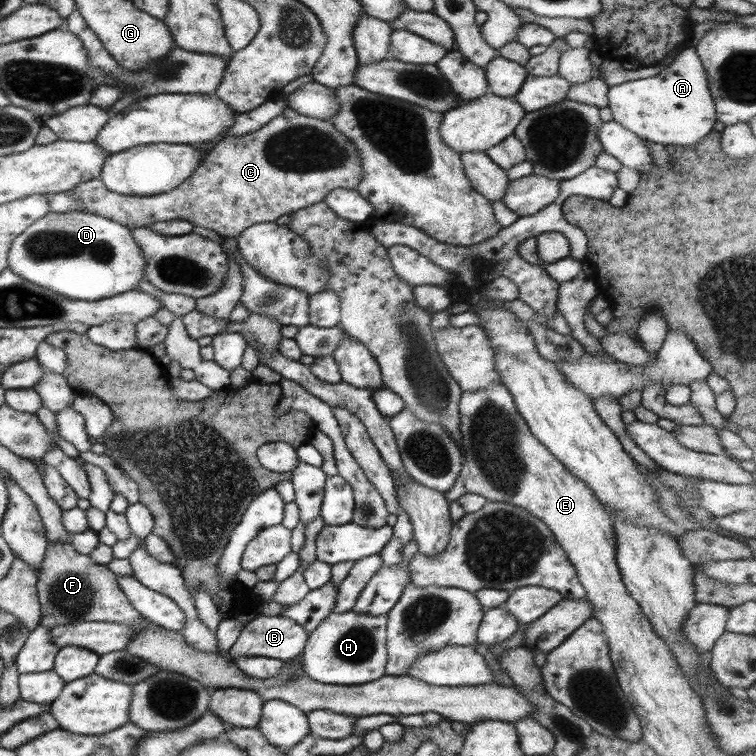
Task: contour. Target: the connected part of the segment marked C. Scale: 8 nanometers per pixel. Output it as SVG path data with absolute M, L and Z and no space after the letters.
M285 107L265 126L243 136L227 136L219 140L204 155L202 162L176 188L155 196L120 196L104 189L99 179L87 180L74 187L70 194L82 204L81 212L97 214L113 220L127 229L151 227L167 220L185 220L192 226L211 230L221 238L234 239L253 224L276 222L279 217L322 202L335 188L354 190L362 171L357 148L341 132L333 128L330 120L302 115Z

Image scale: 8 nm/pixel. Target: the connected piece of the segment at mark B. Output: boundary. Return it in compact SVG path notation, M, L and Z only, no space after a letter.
M256 614L253 619L241 629L240 636L230 647L228 656L235 661L237 658L263 656L264 658L273 658L282 662L289 662L295 656L299 656L304 650L307 635L300 623L294 620L282 617L281 615L264 616Z

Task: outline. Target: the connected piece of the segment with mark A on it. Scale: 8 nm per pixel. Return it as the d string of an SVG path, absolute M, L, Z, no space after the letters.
M684 45L675 60L655 76L608 87L612 121L645 141L662 145L695 144L712 131L715 107L705 71L693 46Z

